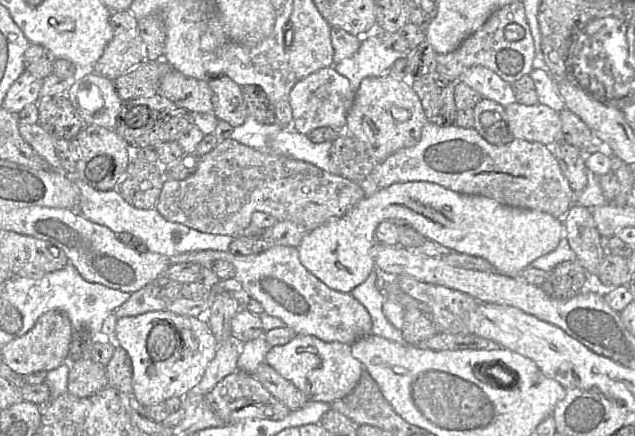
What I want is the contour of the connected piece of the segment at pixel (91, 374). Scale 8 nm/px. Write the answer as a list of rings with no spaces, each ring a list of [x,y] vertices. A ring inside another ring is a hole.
[[[90,357],[70,362],[67,392],[78,398],[90,397],[107,387],[106,368]]]

